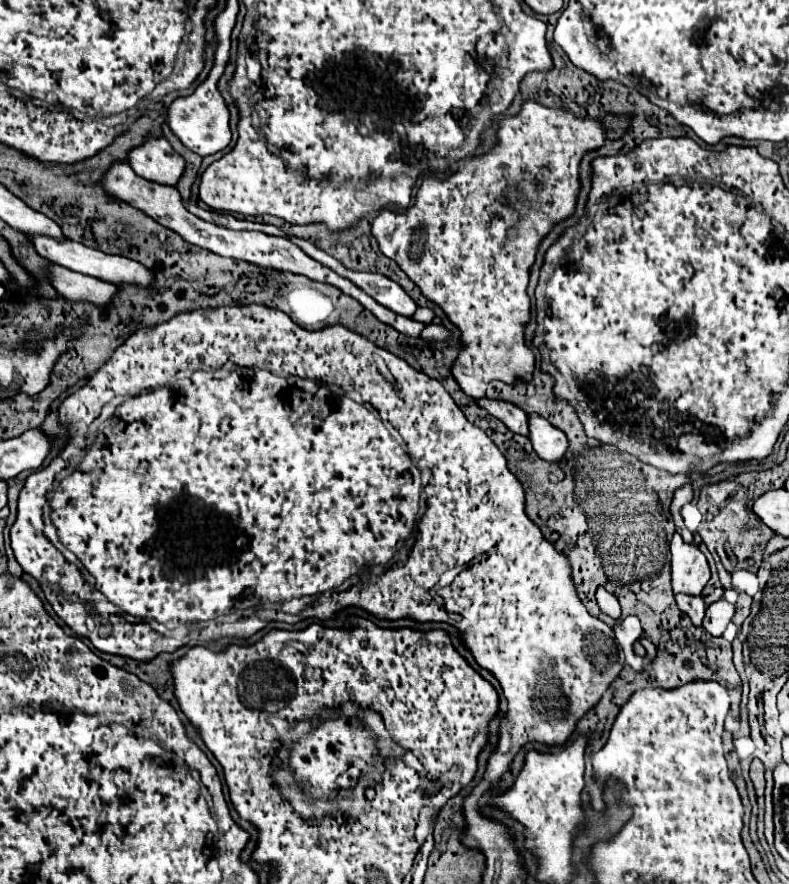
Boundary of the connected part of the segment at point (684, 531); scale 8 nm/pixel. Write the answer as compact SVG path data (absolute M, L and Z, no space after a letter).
M684 484L680 490L676 490L674 500L672 500L672 504L670 504L670 512L672 512L672 518L674 518L676 530L682 534L684 542L692 542L692 540L694 540L694 534L692 534L692 532L690 532L690 530L684 526L684 518L682 518L680 510L682 510L682 506L684 506L684 504L692 502L692 498L694 498L692 484Z

